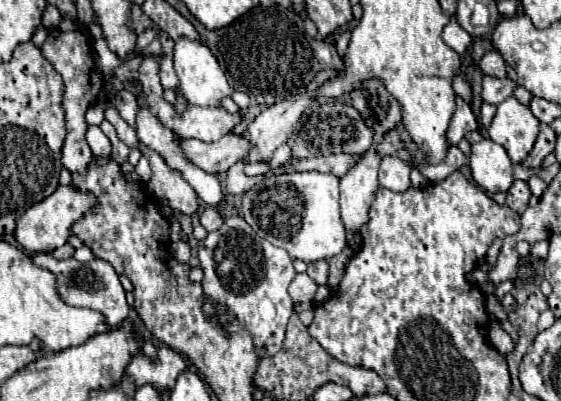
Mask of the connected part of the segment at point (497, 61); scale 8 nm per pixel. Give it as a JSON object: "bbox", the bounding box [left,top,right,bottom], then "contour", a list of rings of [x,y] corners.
{"bbox":[480,50,508,78],"contour":[[[490,50],[490,52],[486,52],[486,54],[482,56],[482,60],[480,60],[480,70],[482,70],[484,74],[488,74],[488,76],[494,76],[494,78],[508,76],[508,74],[506,74],[506,64],[504,64],[502,56],[500,56],[498,52],[494,52],[494,50]]]}

